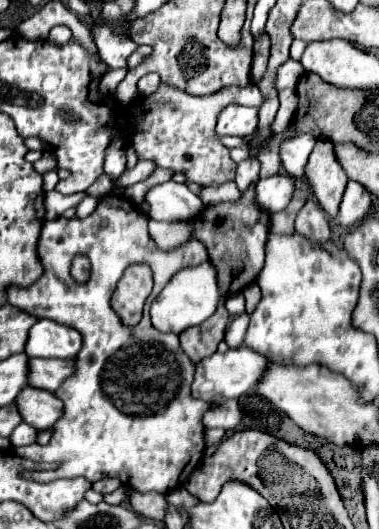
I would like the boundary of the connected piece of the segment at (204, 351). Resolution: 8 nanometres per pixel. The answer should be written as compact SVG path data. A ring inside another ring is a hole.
M222 302L216 314L210 316L210 320L206 320L206 324L192 326L180 334L180 344L192 362L200 362L216 352L218 342L224 338L228 320L230 320L230 314Z

